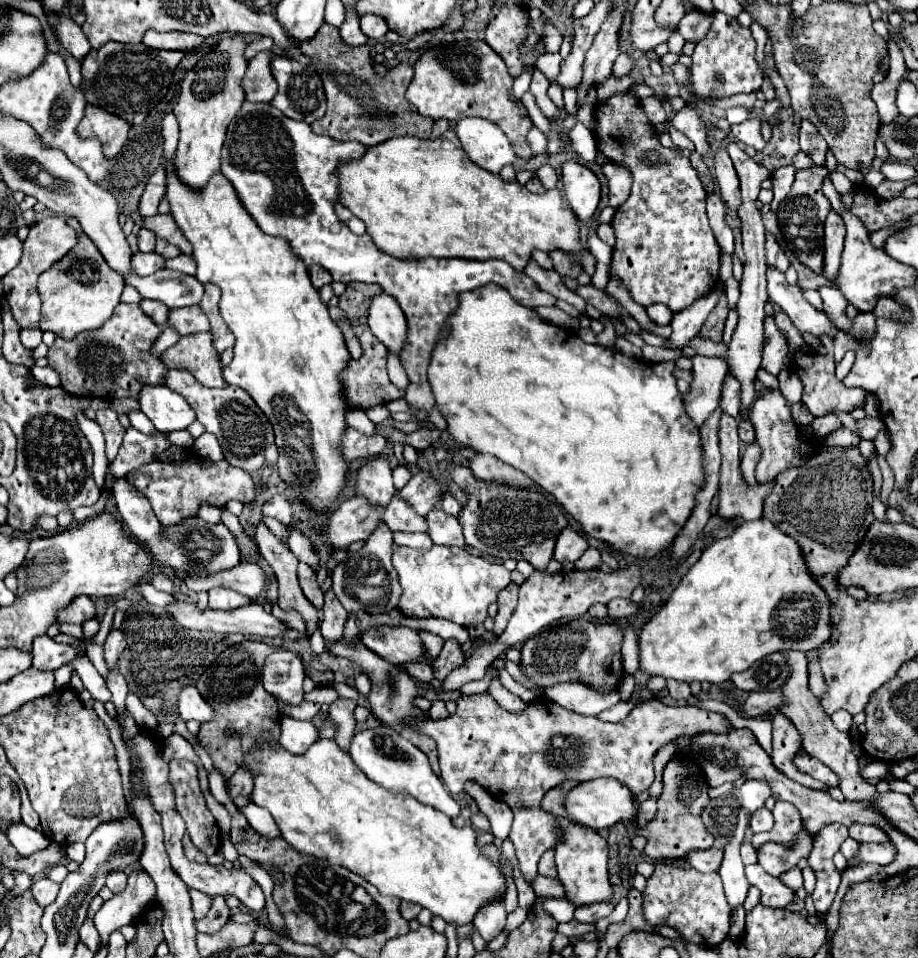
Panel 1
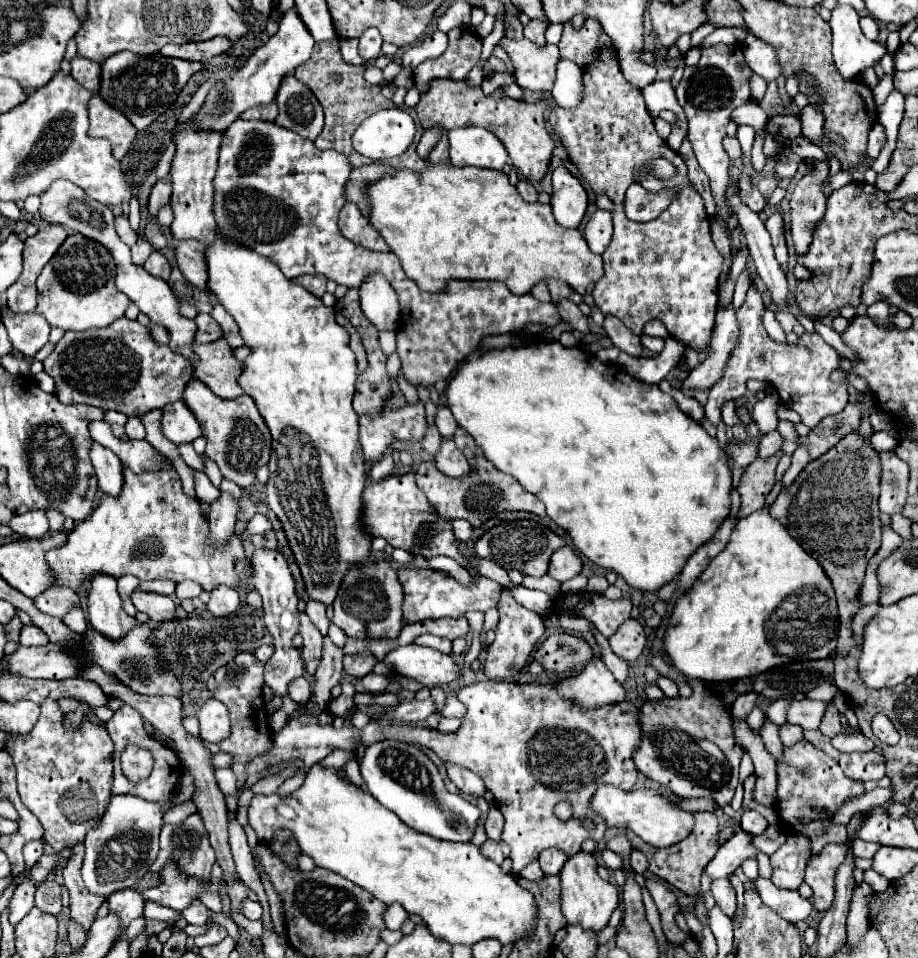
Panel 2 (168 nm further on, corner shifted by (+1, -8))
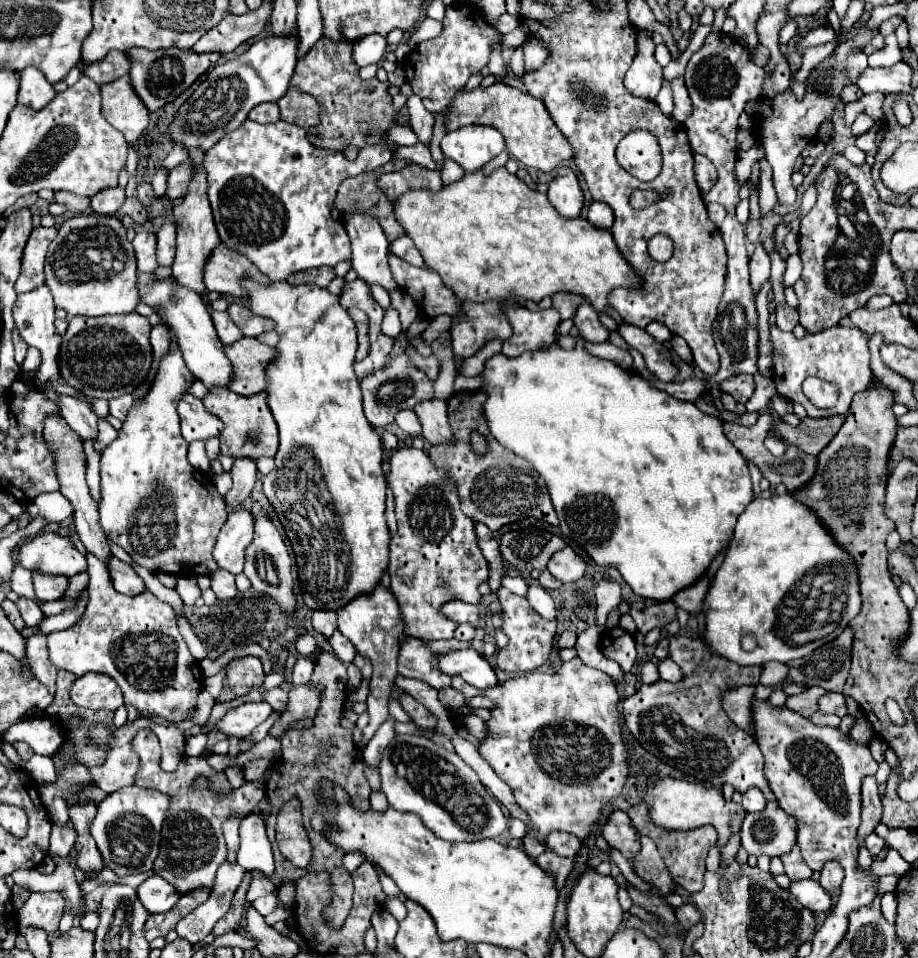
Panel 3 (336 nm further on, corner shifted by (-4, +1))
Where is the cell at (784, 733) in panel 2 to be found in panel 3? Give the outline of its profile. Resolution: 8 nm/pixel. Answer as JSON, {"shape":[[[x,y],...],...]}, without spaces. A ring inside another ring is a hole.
{"shape":[[[811,686],[811,688],[807,688],[805,692],[801,692],[801,694],[797,694],[797,696],[789,696],[787,702],[785,702],[785,706],[787,706],[789,710],[793,710],[793,712],[805,716],[805,718],[809,718],[811,714],[815,714],[815,712],[819,710],[819,708],[817,708],[817,700],[819,700],[823,694],[827,694],[827,692],[825,692],[821,686]]]}

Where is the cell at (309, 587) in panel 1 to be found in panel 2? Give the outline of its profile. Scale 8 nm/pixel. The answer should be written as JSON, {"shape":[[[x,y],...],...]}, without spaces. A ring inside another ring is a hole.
{"shape":[[[308,599],[306,601],[306,609],[304,609],[306,613],[308,613],[308,617],[312,619],[312,623],[320,629],[320,633],[322,635],[326,635],[328,633],[328,617],[326,617],[326,605],[324,603],[320,603],[320,601],[314,601],[314,599]]]}

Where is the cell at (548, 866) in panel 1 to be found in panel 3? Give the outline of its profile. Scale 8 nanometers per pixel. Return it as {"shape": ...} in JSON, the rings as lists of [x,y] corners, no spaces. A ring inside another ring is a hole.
{"shape":[[[553,830],[553,832],[547,836],[547,846],[549,846],[555,854],[575,858],[575,854],[577,854],[579,848],[581,848],[581,840],[579,840],[575,834],[569,834],[569,832],[563,832],[563,830]]]}

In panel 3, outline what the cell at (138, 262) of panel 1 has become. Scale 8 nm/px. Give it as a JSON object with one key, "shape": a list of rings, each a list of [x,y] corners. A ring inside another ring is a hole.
{"shape":[[[165,222],[157,232],[157,262],[171,266],[175,258],[175,224]]]}

